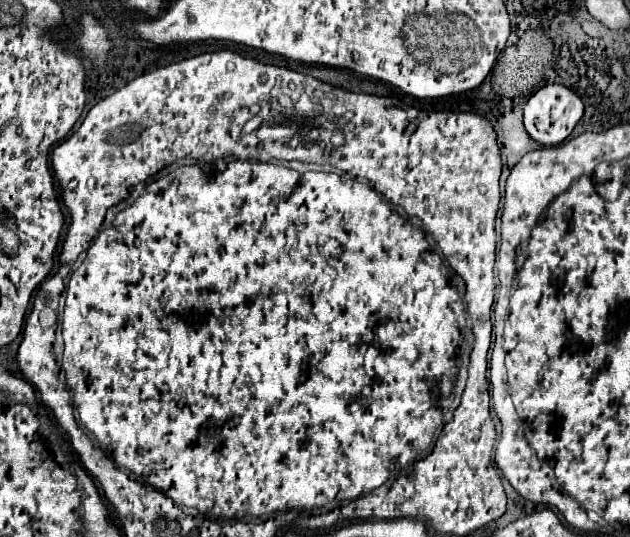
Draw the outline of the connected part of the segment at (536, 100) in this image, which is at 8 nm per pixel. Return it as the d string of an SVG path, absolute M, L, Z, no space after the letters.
M546 84L526 102L524 126L526 126L528 134L542 146L556 146L556 144L562 144L572 134L572 130L578 124L578 120L582 118L582 114L584 114L584 104L572 90L568 90L562 84Z

